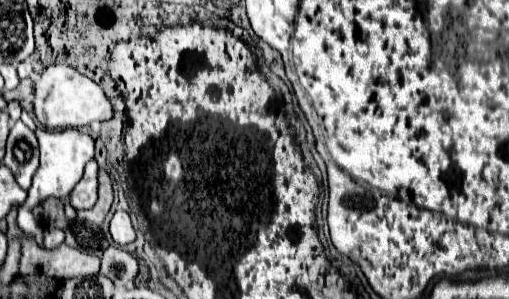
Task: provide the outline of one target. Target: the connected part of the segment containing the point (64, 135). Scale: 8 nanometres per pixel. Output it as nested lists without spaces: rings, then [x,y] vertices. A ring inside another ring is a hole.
[[[43,127],[35,129],[35,135],[39,139],[39,149],[41,149],[41,165],[37,173],[33,175],[33,185],[29,189],[27,201],[19,208],[17,215],[17,225],[26,236],[34,238],[39,247],[43,247],[43,229],[31,210],[37,203],[41,203],[47,197],[63,199],[69,195],[69,191],[81,181],[83,177],[83,167],[89,159],[93,159],[93,139],[85,135],[79,129],[61,129],[61,131],[49,131]]]

